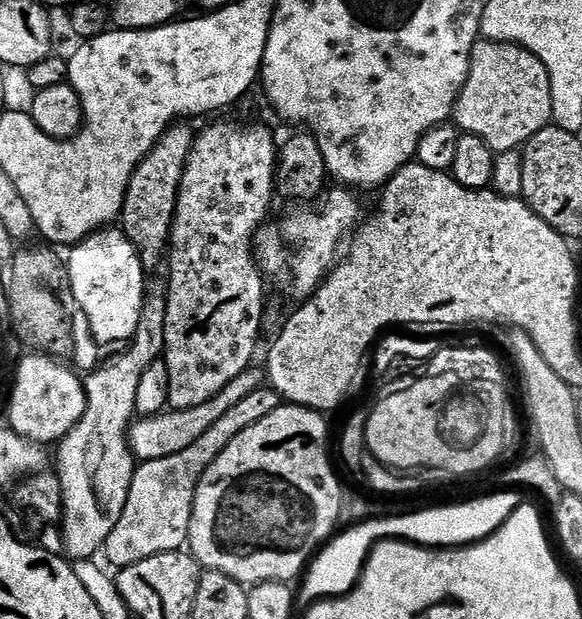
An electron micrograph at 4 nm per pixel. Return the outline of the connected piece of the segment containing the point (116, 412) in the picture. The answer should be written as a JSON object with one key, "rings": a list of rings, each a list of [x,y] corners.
{"rings":[[[160,283],[153,288],[151,285],[144,297],[138,330],[134,330],[121,356],[114,357],[109,364],[94,369],[86,376],[86,410],[80,421],[59,441],[60,453],[54,456],[54,468],[60,477],[64,503],[63,551],[73,561],[93,559],[103,549],[114,526],[118,526],[118,518],[122,518],[122,510],[130,494],[130,482],[138,467],[126,433],[137,415],[135,399],[138,382],[146,368],[164,355],[167,305],[165,285]]]}

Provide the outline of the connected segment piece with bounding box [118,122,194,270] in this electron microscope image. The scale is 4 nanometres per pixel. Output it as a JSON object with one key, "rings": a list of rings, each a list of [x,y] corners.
{"rings":[[[184,122],[173,124],[150,150],[138,170],[134,170],[130,186],[126,186],[126,198],[118,224],[148,270],[158,267],[159,264],[161,267],[170,246],[172,219],[176,213],[182,174],[186,170],[188,155],[192,153],[194,132],[191,132],[188,126]]]}

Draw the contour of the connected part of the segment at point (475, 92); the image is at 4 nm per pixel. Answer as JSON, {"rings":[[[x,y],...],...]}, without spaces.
{"rings":[[[483,38],[477,40],[472,48],[468,77],[456,99],[454,124],[461,133],[469,132],[482,138],[482,142],[489,144],[495,153],[523,149],[538,130],[552,124],[552,95],[546,66],[542,66],[534,54],[516,44],[500,44],[497,40]]]}

